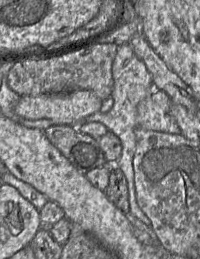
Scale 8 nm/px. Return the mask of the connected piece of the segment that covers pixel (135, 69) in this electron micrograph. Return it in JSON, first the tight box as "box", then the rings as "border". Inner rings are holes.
{"box":[78,43,181,226],"border":[[[129,43],[118,46],[115,59],[112,64],[113,90],[111,97],[114,100],[113,107],[107,113],[96,112],[87,116],[81,122],[78,130],[93,138],[99,139],[108,131],[114,133],[121,141],[122,154],[114,163],[121,169],[128,184],[129,213],[147,226],[151,226],[150,219],[140,209],[135,190],[133,158],[136,150],[135,129],[141,127],[146,130],[164,132],[169,134],[181,134],[181,130],[170,112],[163,111],[152,99],[151,92],[155,88],[152,77],[146,65],[134,53]]]}

